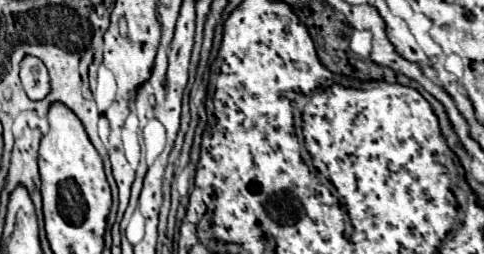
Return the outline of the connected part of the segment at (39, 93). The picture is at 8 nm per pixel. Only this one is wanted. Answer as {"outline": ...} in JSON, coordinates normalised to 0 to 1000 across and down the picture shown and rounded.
{"outline":[[[52,224],[43,240],[41,311],[50,358],[68,398],[85,398],[105,366],[101,287],[93,256],[72,224]]]}

